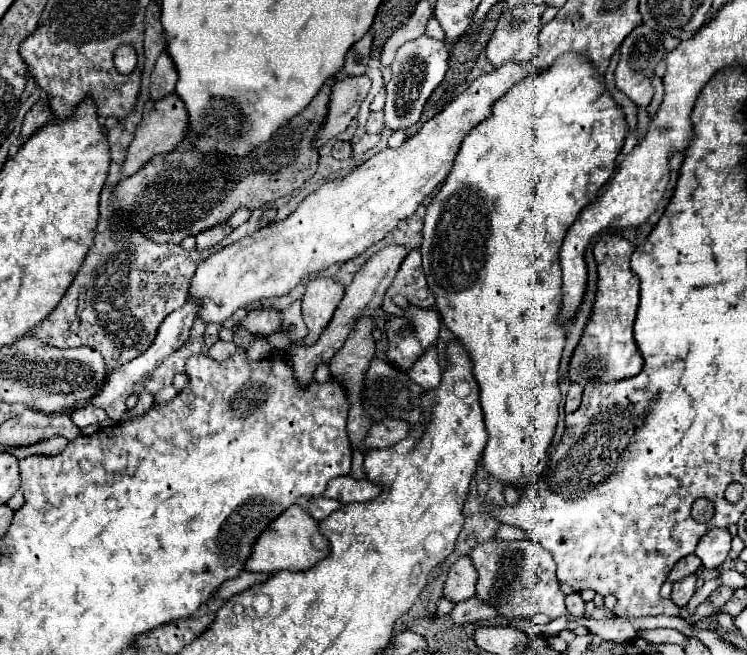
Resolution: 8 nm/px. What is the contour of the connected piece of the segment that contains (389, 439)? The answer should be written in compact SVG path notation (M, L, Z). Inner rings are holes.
M385 418L377 424L373 424L367 432L365 444L367 448L389 448L401 442L411 430L411 424L399 418Z

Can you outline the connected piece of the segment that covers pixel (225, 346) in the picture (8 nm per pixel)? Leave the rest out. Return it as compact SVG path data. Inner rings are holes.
M217 340L211 348L209 348L209 356L215 360L225 360L229 356L235 354L235 342L225 342L225 340Z

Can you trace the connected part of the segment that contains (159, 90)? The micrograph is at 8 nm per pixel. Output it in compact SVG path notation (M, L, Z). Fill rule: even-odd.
M163 50L157 58L155 70L151 72L151 100L159 100L175 90L177 68L167 50Z

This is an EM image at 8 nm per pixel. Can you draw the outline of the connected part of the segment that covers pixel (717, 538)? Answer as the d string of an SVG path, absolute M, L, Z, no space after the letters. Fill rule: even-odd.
M711 528L697 544L695 554L701 558L705 568L717 568L725 562L731 550L731 534L727 528Z

